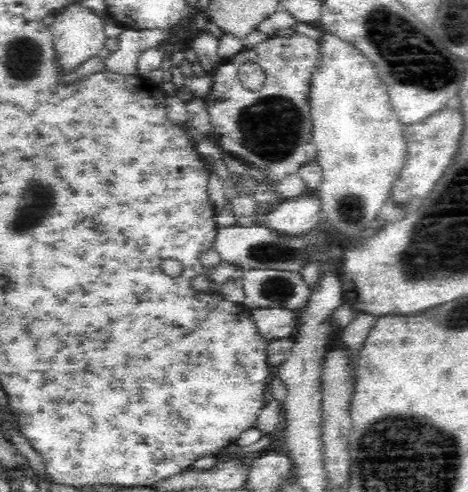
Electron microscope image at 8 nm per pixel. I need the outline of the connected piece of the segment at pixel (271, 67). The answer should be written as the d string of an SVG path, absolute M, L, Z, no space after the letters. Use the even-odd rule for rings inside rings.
M289 32L273 35L252 48L238 52L210 73L213 79L212 89L202 100L207 106L215 139L225 153L240 158L249 169L253 167L265 175L263 181L257 181L255 177L241 173L236 180L240 186L253 191L256 209L262 214L286 200L277 190L279 181L288 175L297 174L304 165L317 159L318 151L312 141L312 119L308 104L310 73L317 60L318 42L307 35ZM245 63L257 63L265 71L265 82L259 91L251 91L241 84L237 71Z

